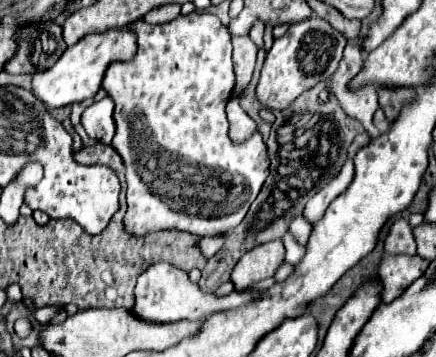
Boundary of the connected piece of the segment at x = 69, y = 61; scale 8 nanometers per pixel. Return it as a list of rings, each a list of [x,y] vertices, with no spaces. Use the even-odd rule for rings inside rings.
[[[132,25],[112,27],[102,33],[84,35],[76,45],[72,45],[64,51],[64,55],[58,59],[58,63],[52,69],[34,75],[34,81],[32,81],[34,93],[40,99],[44,99],[46,107],[50,107],[50,109],[64,107],[64,105],[84,101],[84,99],[92,99],[96,95],[96,91],[100,89],[106,69],[112,63],[130,61],[136,55],[136,49],[138,49],[138,45],[136,45],[136,35],[132,31]]]

